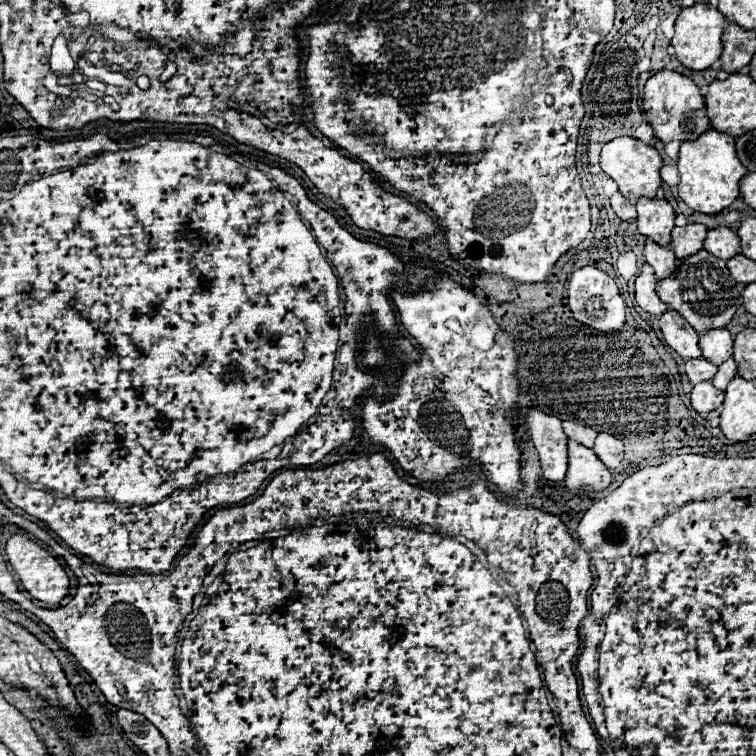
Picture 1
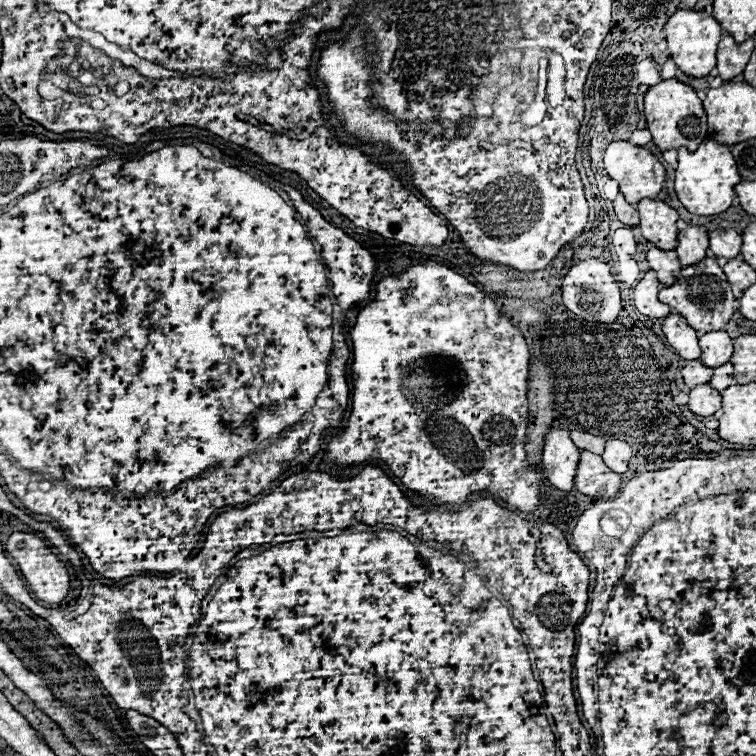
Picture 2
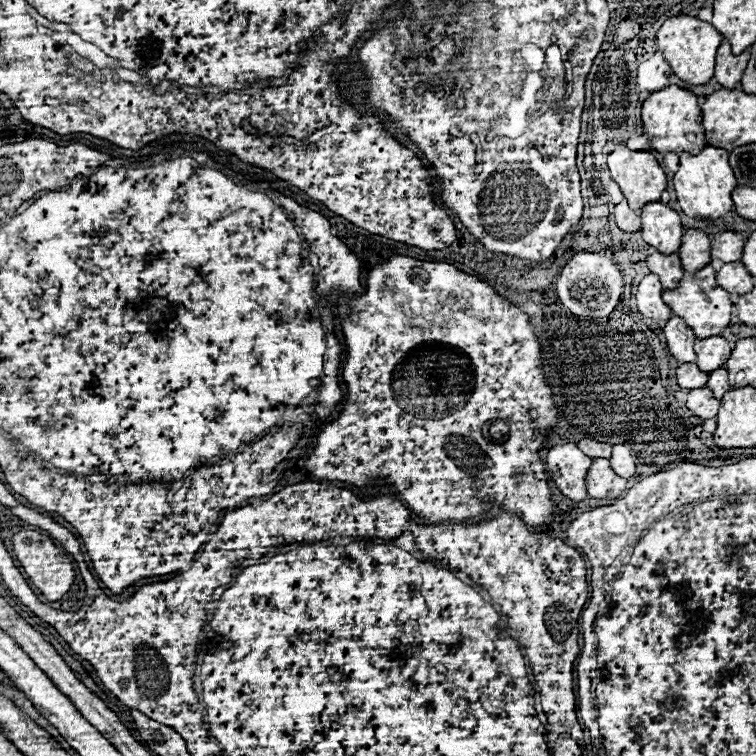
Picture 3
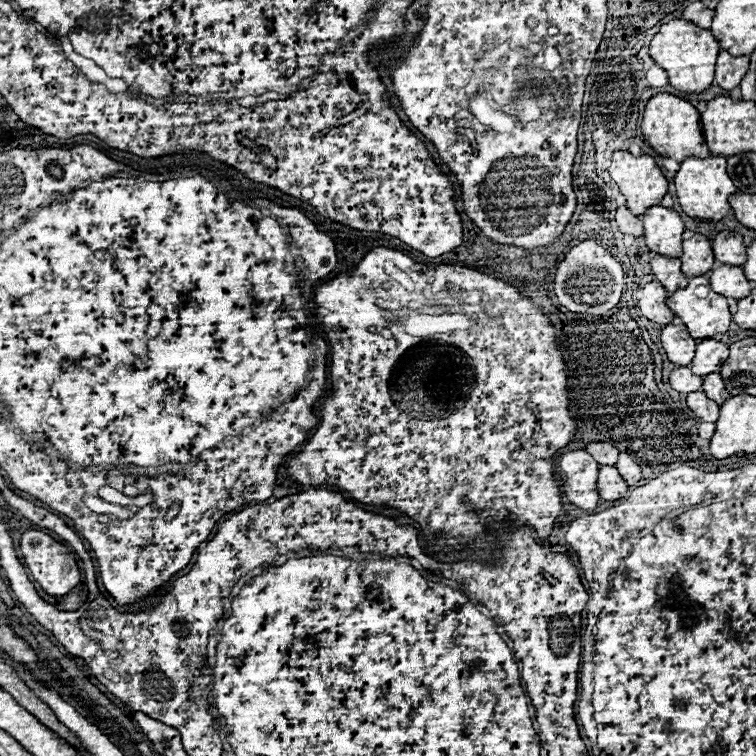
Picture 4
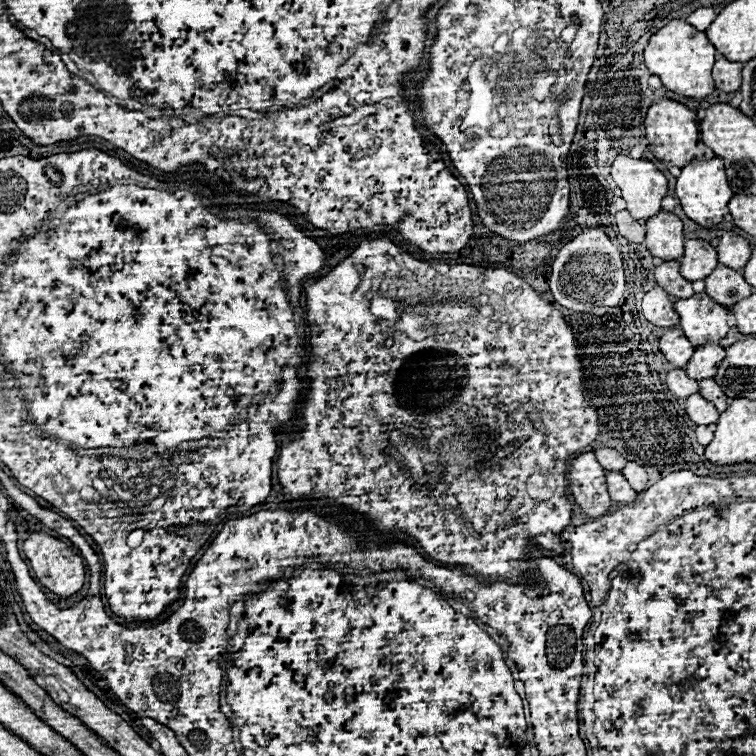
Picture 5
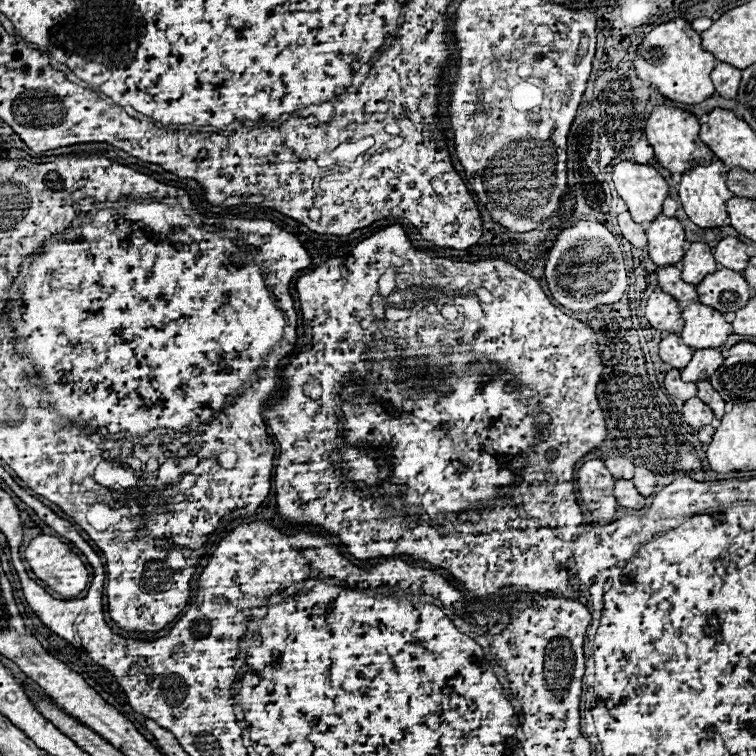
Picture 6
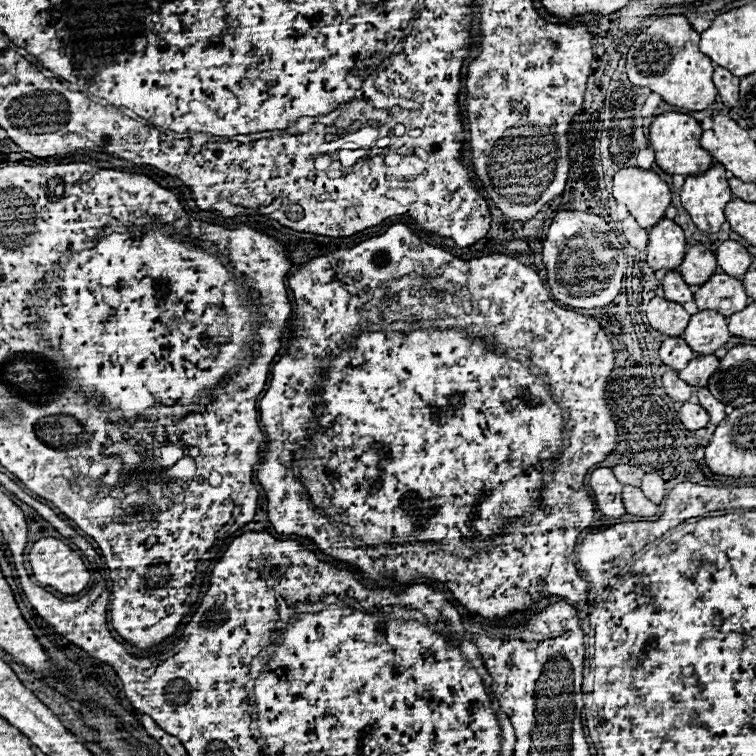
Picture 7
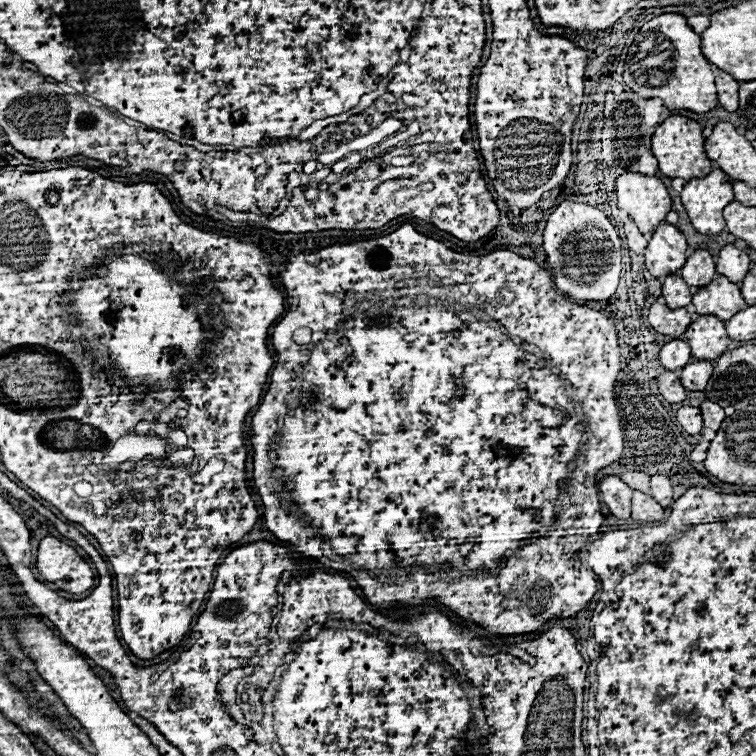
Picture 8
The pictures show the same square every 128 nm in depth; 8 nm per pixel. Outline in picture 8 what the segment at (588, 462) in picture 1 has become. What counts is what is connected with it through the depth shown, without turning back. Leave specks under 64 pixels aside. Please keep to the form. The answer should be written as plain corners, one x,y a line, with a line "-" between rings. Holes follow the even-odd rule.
634,490
632,494
632,518
638,522
654,522
664,518
664,508
648,494

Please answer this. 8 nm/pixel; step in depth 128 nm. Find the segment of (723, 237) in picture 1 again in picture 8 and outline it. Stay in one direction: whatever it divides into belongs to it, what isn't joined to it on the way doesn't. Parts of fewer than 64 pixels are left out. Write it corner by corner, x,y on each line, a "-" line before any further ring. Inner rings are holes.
726,244
716,260
716,272
730,278
732,282
742,282
750,270
750,256
736,248
734,244

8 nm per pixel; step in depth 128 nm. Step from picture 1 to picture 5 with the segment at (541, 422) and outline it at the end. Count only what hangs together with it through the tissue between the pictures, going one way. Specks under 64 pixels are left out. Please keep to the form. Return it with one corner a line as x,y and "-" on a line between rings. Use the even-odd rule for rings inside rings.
592,452
580,454
570,460
570,472
566,474
568,490
574,502
592,518
604,516
612,504
606,490
606,470
598,464

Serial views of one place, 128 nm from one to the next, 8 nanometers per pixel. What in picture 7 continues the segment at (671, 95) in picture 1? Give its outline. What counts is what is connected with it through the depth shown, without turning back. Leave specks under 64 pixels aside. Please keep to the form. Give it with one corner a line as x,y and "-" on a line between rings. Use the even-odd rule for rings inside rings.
664,112
656,116
650,126
650,146
656,150
656,164
668,174
694,176
694,174
706,172
712,166
712,156
706,150
702,150
698,142
700,134
702,134
700,122
696,122
688,114

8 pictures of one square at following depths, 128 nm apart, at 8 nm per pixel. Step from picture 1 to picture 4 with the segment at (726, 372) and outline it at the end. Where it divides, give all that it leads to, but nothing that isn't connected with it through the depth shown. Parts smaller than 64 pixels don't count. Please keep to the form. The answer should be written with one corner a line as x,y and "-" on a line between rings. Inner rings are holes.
712,372
712,374
704,376
704,388
702,388
702,390
706,392
708,398
712,398
712,400
718,402
718,404
722,404
722,402
730,396
730,394
726,392
724,380
722,380
722,376
720,376
718,372

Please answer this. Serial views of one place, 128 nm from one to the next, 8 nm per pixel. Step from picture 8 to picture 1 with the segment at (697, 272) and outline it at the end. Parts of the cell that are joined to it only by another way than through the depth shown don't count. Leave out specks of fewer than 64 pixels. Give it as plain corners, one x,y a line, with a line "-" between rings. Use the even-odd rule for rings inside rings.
686,224
686,226
674,226
672,230
672,242
668,248
678,256
686,258
690,254
696,254
698,250
704,248
704,238
706,238
708,228
704,224

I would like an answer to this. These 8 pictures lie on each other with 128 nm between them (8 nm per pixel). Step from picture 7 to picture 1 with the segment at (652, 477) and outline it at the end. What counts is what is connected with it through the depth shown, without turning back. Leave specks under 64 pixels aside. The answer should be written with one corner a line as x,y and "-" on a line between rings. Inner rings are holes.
600,432
594,440
592,450
598,454
598,458
608,466
608,468
618,468
622,462
622,454
624,454
624,446
618,438
614,438
612,434

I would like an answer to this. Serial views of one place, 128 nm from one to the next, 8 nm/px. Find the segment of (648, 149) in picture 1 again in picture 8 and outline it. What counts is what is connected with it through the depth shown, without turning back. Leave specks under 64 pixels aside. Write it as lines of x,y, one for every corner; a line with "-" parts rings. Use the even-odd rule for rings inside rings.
626,172
616,178
616,204
626,210
642,234
652,234
654,228
672,210
672,200
656,176

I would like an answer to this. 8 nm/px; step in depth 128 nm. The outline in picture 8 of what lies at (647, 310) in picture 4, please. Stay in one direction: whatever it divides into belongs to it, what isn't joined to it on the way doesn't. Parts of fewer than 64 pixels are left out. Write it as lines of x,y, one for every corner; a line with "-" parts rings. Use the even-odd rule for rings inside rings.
656,300
650,308
648,308
648,322
650,326
670,338
682,338
682,334
686,332
686,328
692,322
692,316
686,308
668,308
666,304
662,304
660,300

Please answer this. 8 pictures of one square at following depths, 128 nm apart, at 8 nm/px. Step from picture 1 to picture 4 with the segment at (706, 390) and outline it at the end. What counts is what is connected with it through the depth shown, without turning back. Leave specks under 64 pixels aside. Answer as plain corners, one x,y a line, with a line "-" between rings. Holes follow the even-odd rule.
702,390
688,394
686,404
700,420
704,420
704,422
716,422
718,420
718,408
720,406
714,400
710,400

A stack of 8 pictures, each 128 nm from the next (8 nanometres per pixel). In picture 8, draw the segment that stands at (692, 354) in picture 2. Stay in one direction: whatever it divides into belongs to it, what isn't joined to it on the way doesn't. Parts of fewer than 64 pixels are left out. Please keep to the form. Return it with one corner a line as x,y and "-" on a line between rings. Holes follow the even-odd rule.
672,340
668,344
662,346
660,350
660,362
666,370
678,372
682,370
682,366
686,366
690,362
690,346
684,340

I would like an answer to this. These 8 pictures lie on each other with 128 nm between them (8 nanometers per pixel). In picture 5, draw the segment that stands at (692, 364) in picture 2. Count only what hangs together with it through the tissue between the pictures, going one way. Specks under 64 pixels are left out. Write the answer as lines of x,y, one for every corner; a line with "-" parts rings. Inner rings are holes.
674,368
668,372
668,378
666,378
666,384
670,388
670,392
676,396
676,398
688,398
690,394
696,394
700,388
698,388
698,382
688,378
686,372
682,368

